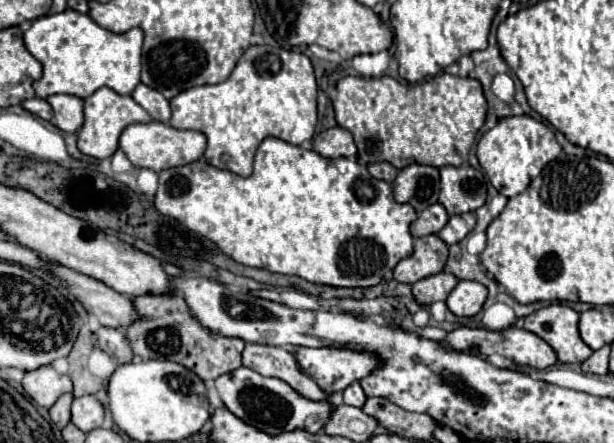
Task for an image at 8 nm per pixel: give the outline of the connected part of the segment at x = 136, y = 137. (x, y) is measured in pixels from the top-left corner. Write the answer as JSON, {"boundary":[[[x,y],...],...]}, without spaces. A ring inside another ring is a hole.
{"boundary":[[[147,122],[147,124],[131,124],[123,130],[119,138],[119,148],[125,152],[129,162],[135,168],[149,168],[153,172],[161,172],[165,168],[185,166],[199,160],[205,152],[207,138],[195,130],[177,130],[165,122]]]}

